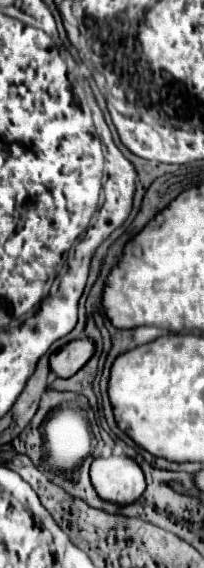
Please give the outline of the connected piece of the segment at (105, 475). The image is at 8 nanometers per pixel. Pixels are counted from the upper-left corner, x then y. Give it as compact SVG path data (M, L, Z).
M128 456L96 458L90 466L90 482L102 500L118 506L136 502L146 488L140 466Z

